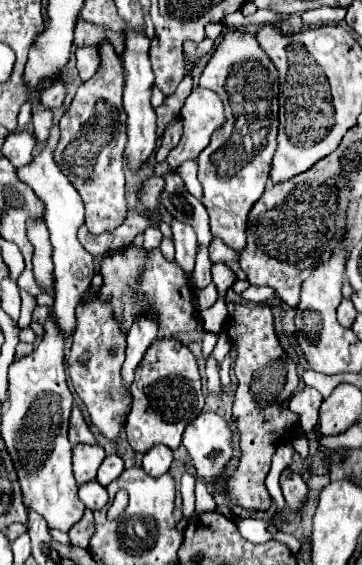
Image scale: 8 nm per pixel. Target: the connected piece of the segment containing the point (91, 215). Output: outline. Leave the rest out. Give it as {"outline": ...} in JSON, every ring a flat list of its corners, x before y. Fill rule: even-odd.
{"outline":[[100,44,102,66,88,82,84,82,68,112,60,120,60,142,54,150,56,164,78,190,86,206,86,226,92,234,112,232,128,210,124,196,124,146,126,146,126,114,122,108,124,66,114,48]]}

